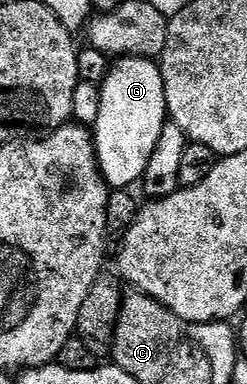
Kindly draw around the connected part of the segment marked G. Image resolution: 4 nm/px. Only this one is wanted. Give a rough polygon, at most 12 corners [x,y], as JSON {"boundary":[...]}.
{"boundary":[[118,57],[92,127],[110,188],[136,187],[167,121],[161,67]]}

